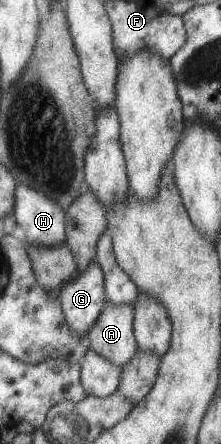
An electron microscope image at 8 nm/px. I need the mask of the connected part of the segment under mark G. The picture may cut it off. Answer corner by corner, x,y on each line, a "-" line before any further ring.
93,260
85,271
67,280
57,292
59,304
69,326
77,336
87,334
89,326
105,306
102,271

